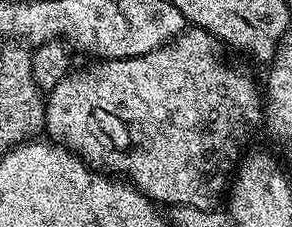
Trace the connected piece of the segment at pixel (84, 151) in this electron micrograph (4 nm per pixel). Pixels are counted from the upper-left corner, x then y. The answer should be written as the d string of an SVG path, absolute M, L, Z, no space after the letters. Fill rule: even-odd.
M195 27L180 33L178 37L168 44L159 46L154 51L150 51L144 57L122 57L119 59L104 59L100 65L92 65L89 69L80 69L69 72L68 75L53 87L47 94L44 107L44 133L47 134L55 144L71 151L84 162L85 165L103 171L108 175L124 175L128 173L127 180L141 193L147 195L153 202L164 207L174 205L185 205L186 207L198 207L199 209L216 209L225 196L230 182L236 172L236 166L240 164L242 154L245 152L244 144L248 141L248 136L252 133L252 128L258 125L262 117L262 97L256 94L256 85L240 69L235 69L232 65L224 62L224 57L220 54L222 45L217 38L204 29Z

